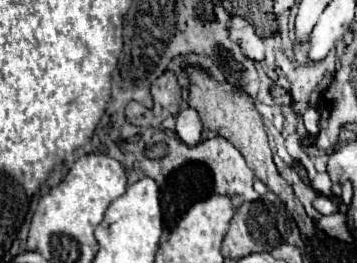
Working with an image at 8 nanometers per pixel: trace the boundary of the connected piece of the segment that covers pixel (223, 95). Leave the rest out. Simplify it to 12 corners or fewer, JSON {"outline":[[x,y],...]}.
{"outline":[[199,69],[187,103],[203,127],[237,145],[255,175],[285,203],[305,237],[313,219],[297,205],[271,157],[261,115],[245,93]]}

